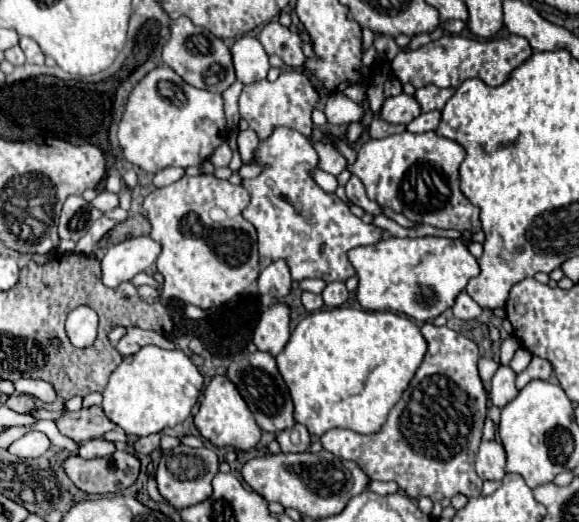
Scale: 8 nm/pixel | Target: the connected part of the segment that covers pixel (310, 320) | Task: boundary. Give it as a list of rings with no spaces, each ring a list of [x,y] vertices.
[[[343,305],[323,308],[305,316],[291,332],[287,346],[277,356],[277,366],[287,382],[295,404],[295,420],[303,424],[311,434],[321,436],[331,428],[349,428],[359,434],[377,432],[409,380],[417,372],[427,350],[419,326],[403,314],[389,311],[369,311]]]

